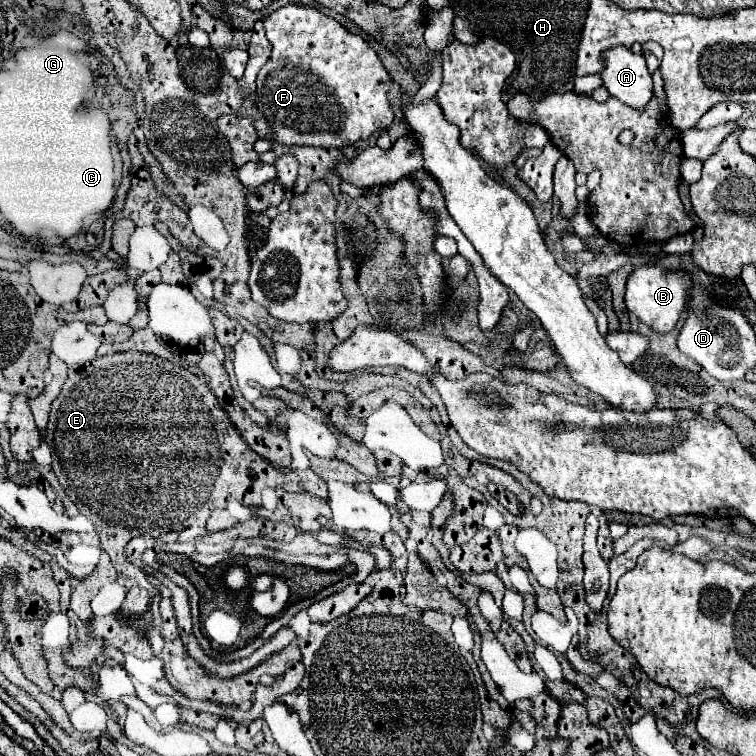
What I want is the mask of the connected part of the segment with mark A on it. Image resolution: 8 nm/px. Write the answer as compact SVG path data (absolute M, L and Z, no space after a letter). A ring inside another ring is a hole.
M625 46L609 48L601 58L605 68L599 76L607 92L631 108L643 108L653 96L653 80L645 58Z

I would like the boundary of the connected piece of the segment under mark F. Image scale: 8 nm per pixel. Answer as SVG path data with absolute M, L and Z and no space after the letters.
M291 2L271 12L265 18L265 30L273 52L257 76L255 104L271 124L275 132L273 138L277 142L283 142L287 146L333 146L343 150L359 140L367 140L375 132L389 130L395 118L389 102L393 80L379 60L377 52L361 36L349 32L335 18L323 14L321 10L301 2Z

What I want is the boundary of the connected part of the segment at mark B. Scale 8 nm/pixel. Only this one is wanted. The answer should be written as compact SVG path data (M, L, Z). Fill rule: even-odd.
M643 264L643 266L637 266L627 280L625 304L627 304L627 310L633 312L651 330L655 330L657 334L669 334L677 326L679 316L687 306L689 288L693 288L693 280L689 274L681 270L673 272L657 264Z

